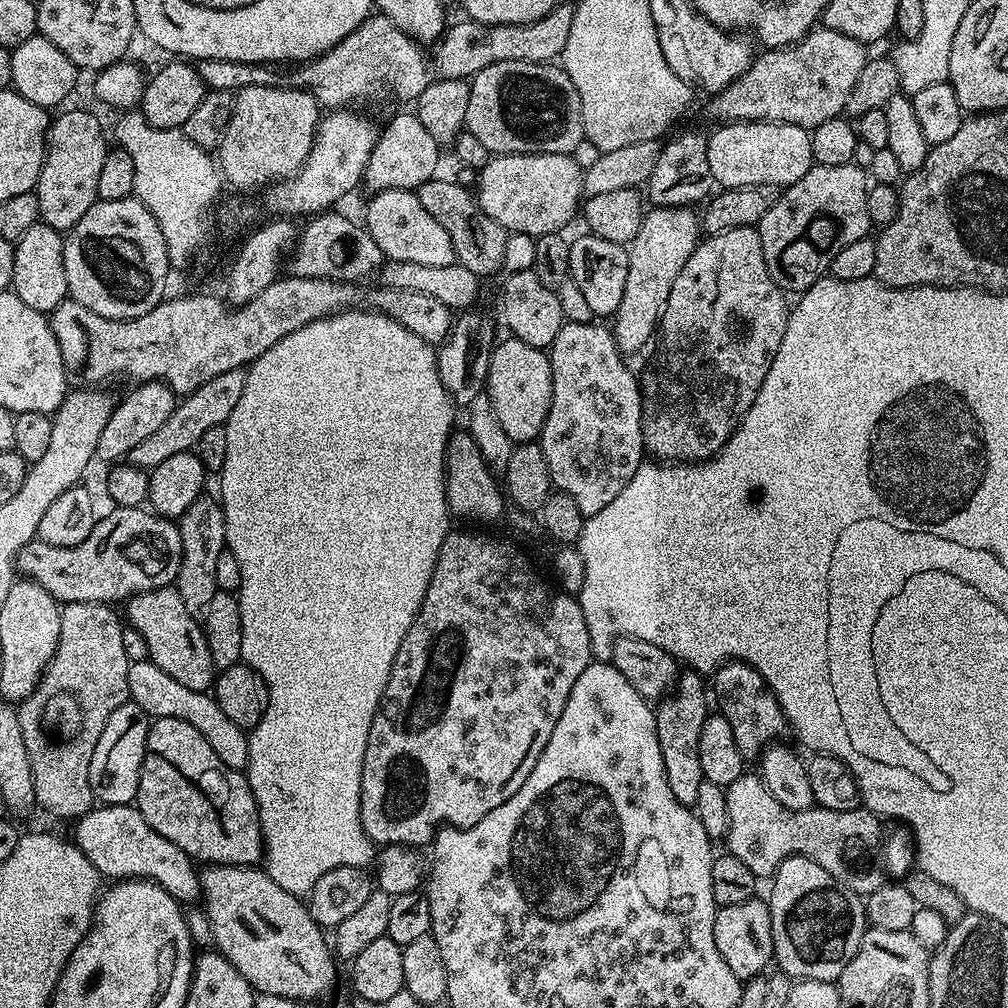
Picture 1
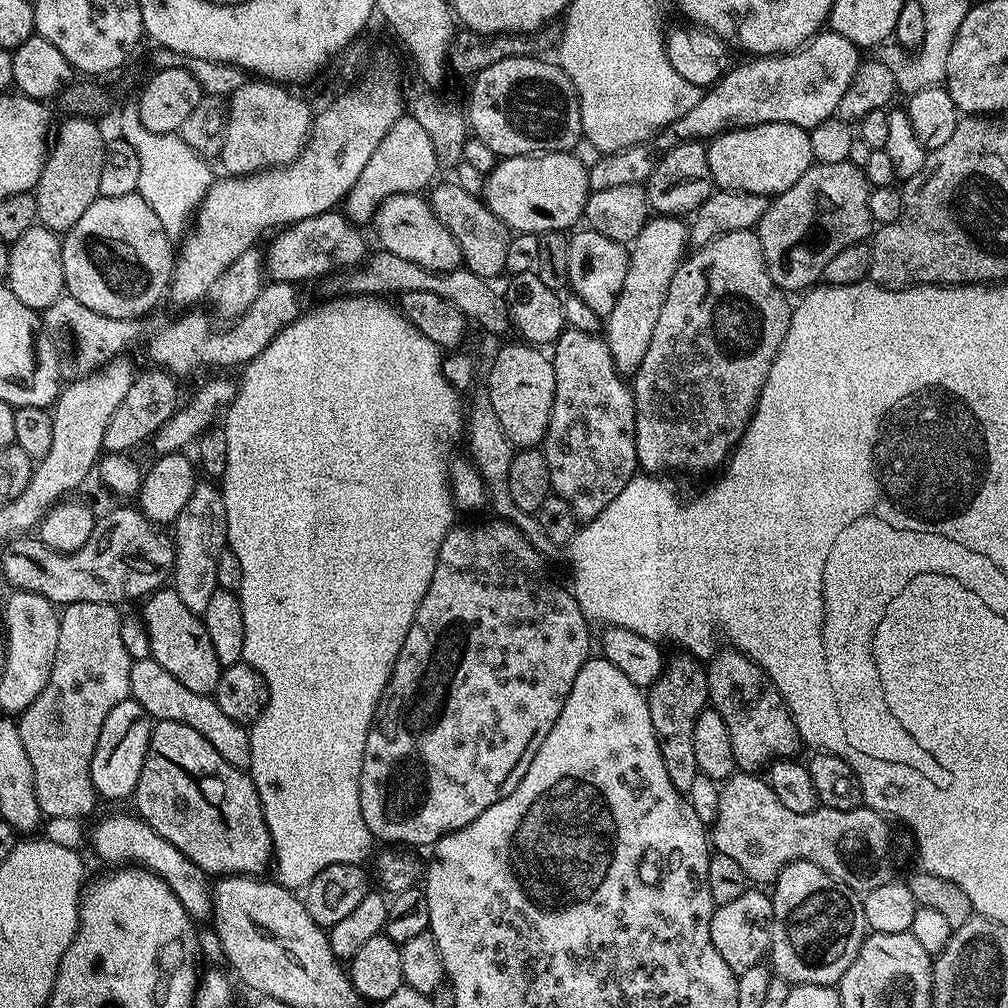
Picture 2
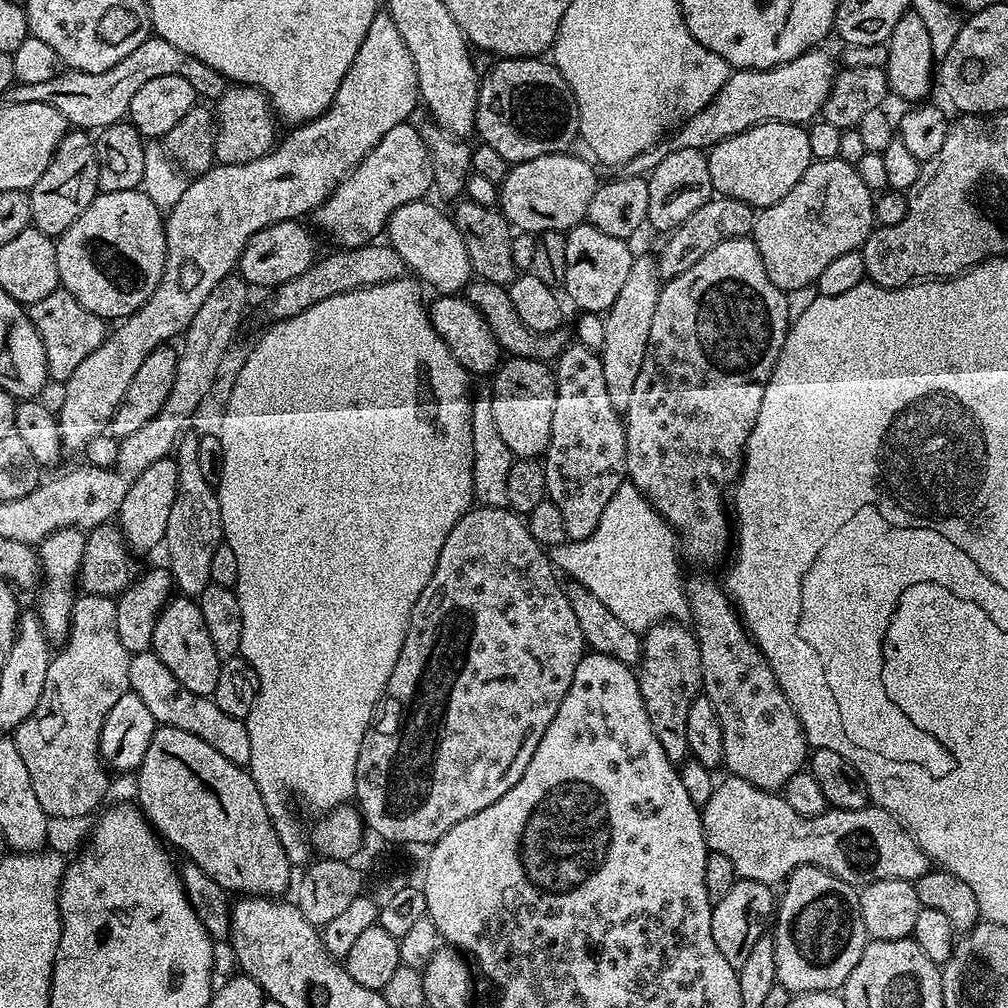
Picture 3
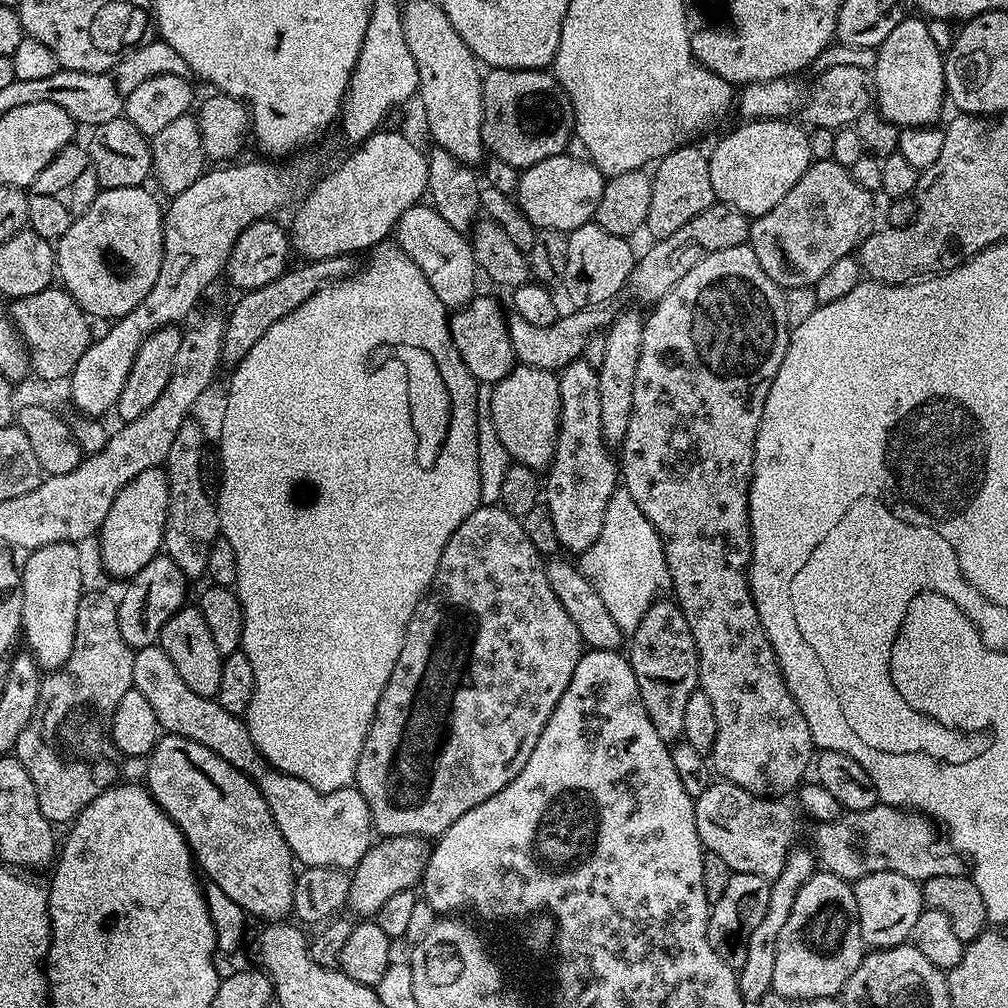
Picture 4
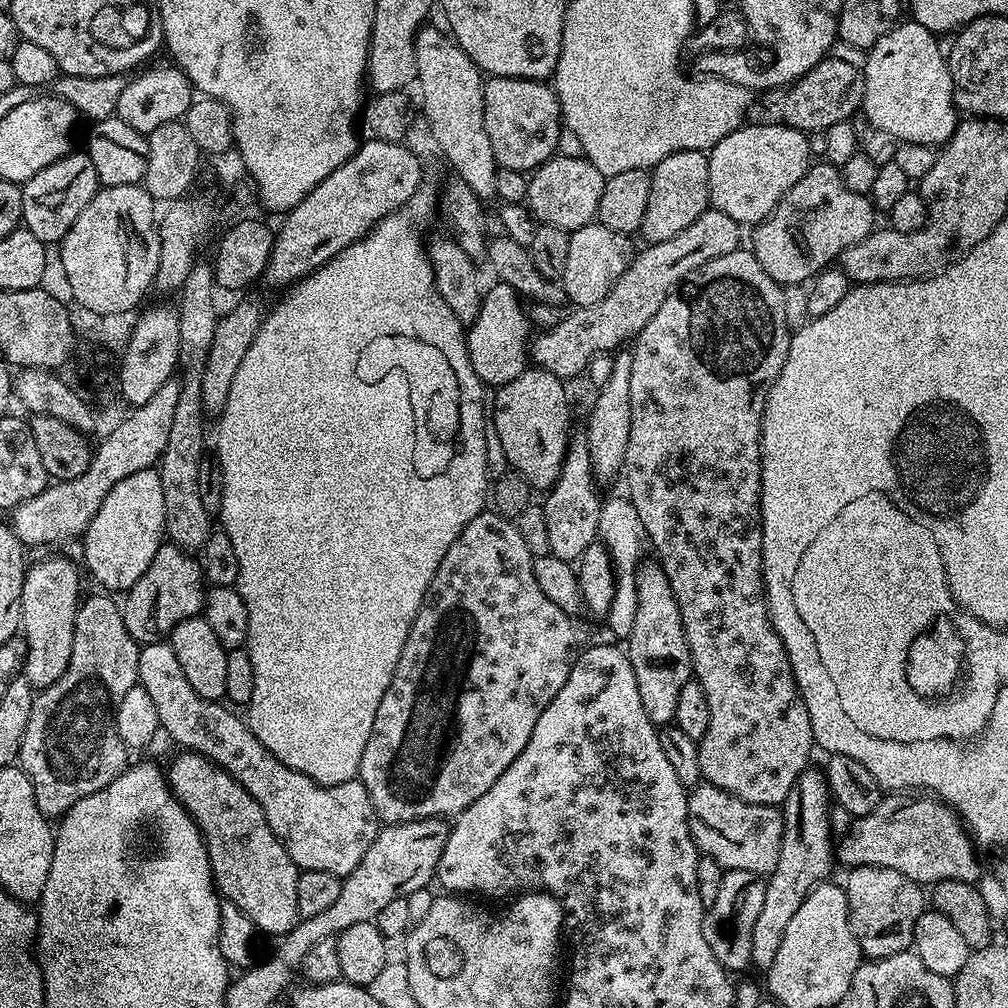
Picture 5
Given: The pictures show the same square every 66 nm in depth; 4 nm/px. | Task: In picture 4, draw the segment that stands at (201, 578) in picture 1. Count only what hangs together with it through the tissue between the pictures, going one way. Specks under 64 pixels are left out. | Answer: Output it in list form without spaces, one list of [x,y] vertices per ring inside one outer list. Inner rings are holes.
[[[195,418],[182,422],[172,442],[164,469],[167,474],[168,494],[166,526],[164,527],[163,549],[175,565],[190,580],[203,577],[207,573],[206,561],[210,546],[219,539],[220,515],[217,503],[208,493],[201,478],[201,466],[204,463],[204,428]]]

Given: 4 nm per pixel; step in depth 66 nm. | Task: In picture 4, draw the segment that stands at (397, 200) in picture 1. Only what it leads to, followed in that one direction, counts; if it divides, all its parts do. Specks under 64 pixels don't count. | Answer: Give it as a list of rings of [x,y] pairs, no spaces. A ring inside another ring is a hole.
[[[421,202],[415,204],[410,210],[406,210],[406,214],[402,214],[402,218],[398,218],[394,229],[394,240],[399,248],[420,267],[422,274],[426,274],[426,282],[430,282],[430,290],[434,290],[434,294],[438,294],[438,302],[442,302],[445,308],[459,310],[477,296],[478,269],[472,253],[472,241],[465,233],[454,230],[454,226],[450,226],[450,222],[445,222],[442,214],[438,214],[435,208]]]

